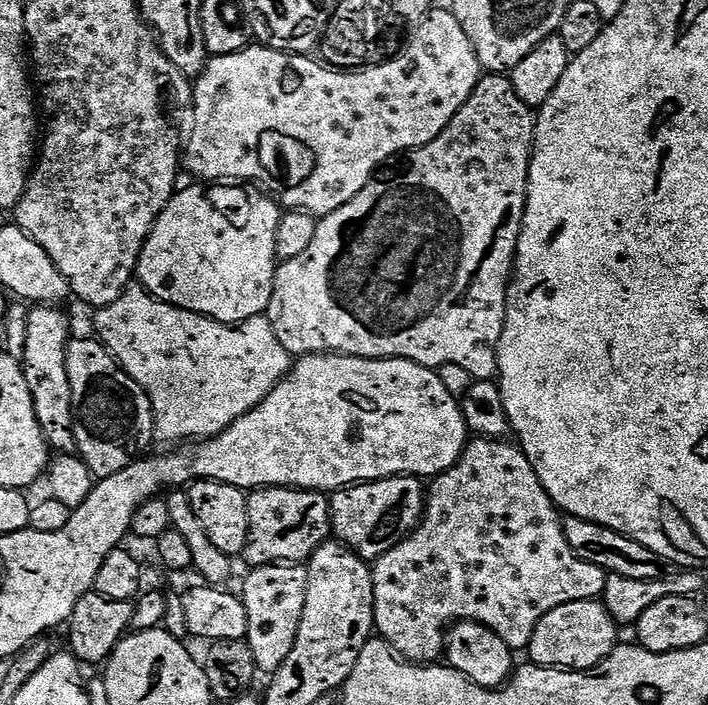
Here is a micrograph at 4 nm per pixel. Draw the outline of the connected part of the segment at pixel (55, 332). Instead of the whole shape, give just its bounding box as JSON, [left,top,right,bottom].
[22,306,76,453]

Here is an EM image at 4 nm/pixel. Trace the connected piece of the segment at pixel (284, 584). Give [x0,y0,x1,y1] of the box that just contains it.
[242,564,308,673]

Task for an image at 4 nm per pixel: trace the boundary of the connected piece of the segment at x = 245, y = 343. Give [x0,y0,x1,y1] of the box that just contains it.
[94,286,294,446]

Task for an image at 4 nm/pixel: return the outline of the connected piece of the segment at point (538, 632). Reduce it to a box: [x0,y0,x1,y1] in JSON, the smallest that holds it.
[526,599,618,672]

